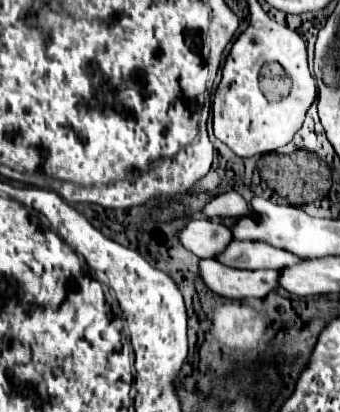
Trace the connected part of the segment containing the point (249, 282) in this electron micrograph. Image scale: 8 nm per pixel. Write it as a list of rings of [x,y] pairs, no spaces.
[[[200,259],[200,279],[206,283],[206,287],[226,299],[246,299],[246,297],[266,297],[274,287],[278,279],[278,271],[242,271],[232,269],[216,259]]]

